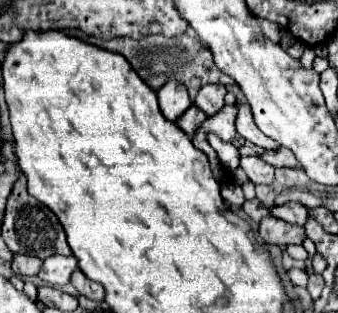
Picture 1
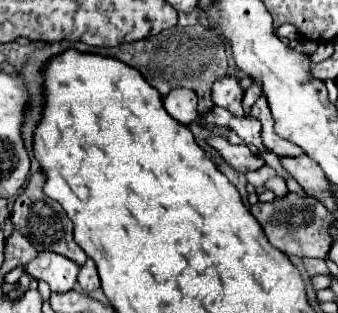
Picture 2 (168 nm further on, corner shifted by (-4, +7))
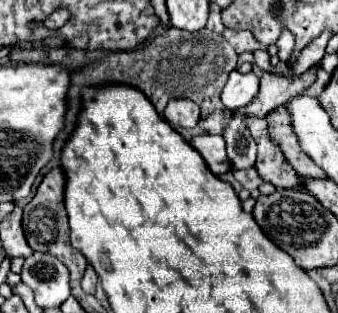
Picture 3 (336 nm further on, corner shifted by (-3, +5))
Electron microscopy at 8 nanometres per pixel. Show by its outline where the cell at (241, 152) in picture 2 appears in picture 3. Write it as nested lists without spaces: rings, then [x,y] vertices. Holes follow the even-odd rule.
[[[195,136],[189,140],[189,144],[203,156],[205,164],[215,176],[221,176],[229,172],[229,160],[225,154],[225,140],[221,136]]]

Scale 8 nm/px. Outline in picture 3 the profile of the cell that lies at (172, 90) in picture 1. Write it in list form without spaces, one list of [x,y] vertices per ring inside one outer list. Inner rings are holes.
[[[179,98],[179,100],[169,102],[163,116],[173,128],[177,128],[177,126],[195,128],[197,122],[199,122],[199,106],[195,102],[191,102],[191,100]]]

